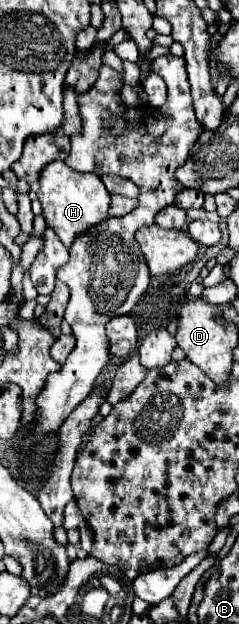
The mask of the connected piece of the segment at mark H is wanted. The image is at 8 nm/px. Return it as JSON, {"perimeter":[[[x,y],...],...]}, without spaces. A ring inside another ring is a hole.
{"perimeter":[[[57,160],[43,168],[39,184],[41,188],[37,192],[37,198],[43,206],[43,218],[67,248],[71,248],[79,234],[85,234],[87,230],[99,226],[99,222],[105,222],[109,218],[111,196],[103,186],[101,178],[95,174],[75,172],[65,162]]]}

